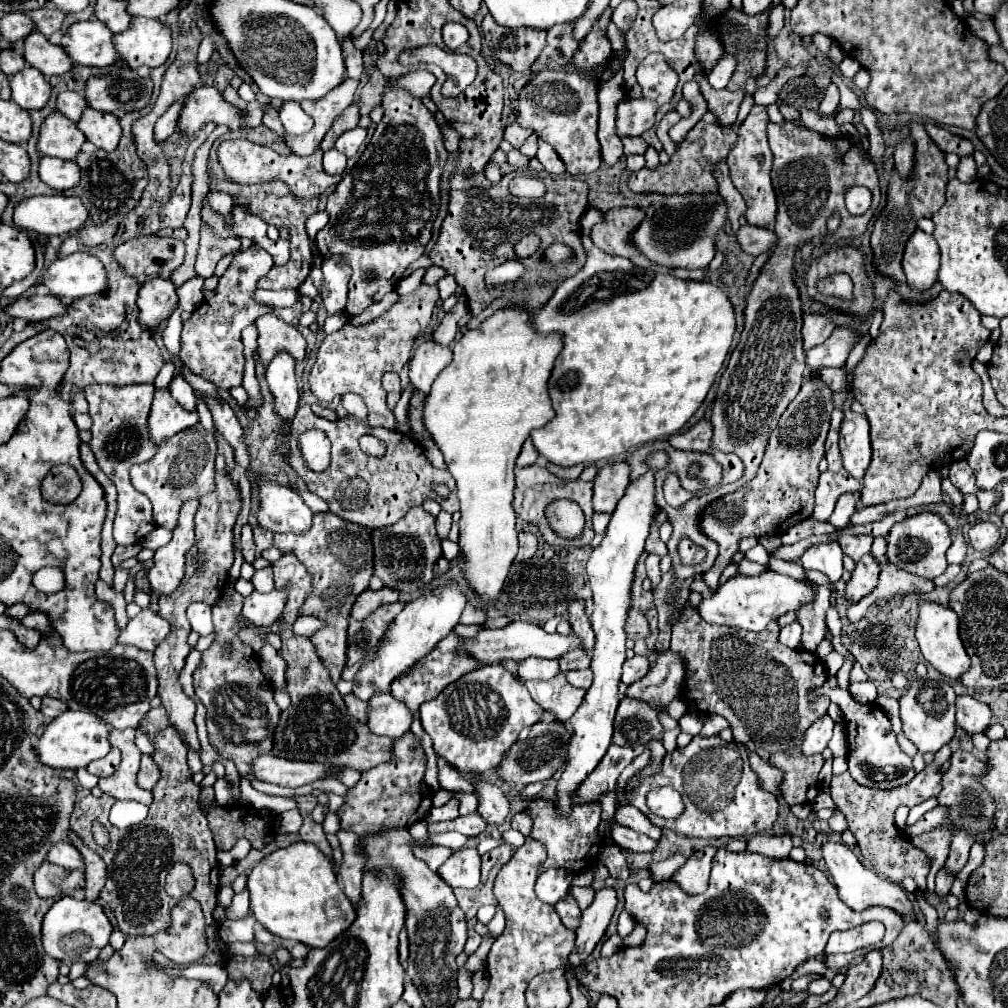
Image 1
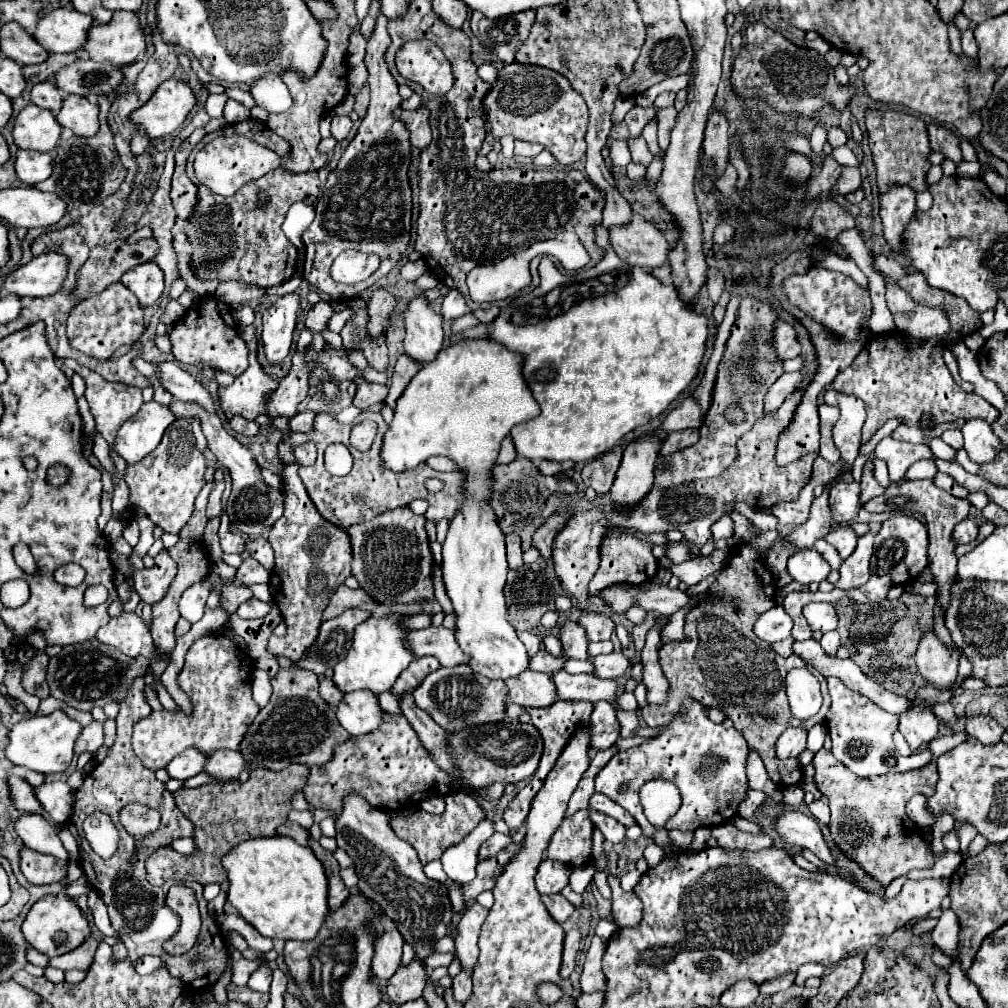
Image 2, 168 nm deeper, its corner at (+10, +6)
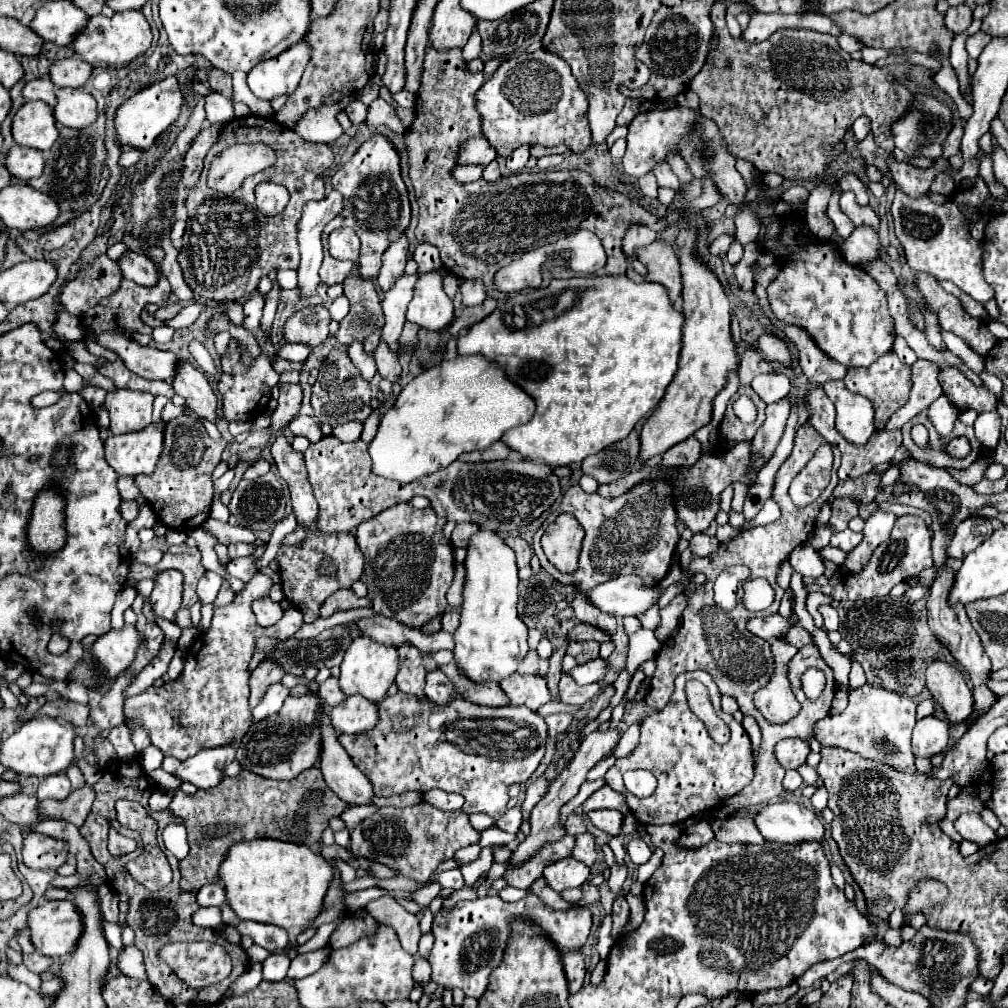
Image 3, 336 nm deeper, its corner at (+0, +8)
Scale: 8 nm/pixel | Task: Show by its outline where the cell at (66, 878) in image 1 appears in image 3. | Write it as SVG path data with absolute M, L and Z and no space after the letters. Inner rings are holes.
M28 831L24 837L22 859L30 869L58 869L66 861L66 849L58 839Z

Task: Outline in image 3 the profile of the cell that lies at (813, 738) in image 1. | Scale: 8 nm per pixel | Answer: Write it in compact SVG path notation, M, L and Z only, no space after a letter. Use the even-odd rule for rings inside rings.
M782 739L774 749L774 755L784 769L798 769L806 761L808 753L810 749L802 739Z

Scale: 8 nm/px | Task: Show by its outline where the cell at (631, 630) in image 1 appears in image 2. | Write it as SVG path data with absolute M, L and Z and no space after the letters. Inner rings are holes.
M590 613L588 617L578 619L578 623L586 629L590 641L606 641L616 629L616 623L608 613Z

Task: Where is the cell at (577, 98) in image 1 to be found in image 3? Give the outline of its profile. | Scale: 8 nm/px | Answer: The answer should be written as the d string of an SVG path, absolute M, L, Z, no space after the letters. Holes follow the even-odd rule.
M546 49L532 53L522 53L502 61L494 75L478 89L476 93L476 111L482 117L482 135L498 151L500 157L508 157L520 145L566 145L572 153L582 153L590 147L590 127L588 127L588 99L578 87L576 77L572 75L568 63Z

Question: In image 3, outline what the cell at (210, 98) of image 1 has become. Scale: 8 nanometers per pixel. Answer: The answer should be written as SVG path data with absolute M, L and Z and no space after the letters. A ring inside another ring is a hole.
M166 77L162 81L154 81L152 85L144 87L142 91L134 93L130 99L126 99L118 109L114 117L114 129L116 129L116 143L120 147L132 147L132 149L148 149L154 139L178 119L180 107L182 107L182 93L178 89L176 77Z

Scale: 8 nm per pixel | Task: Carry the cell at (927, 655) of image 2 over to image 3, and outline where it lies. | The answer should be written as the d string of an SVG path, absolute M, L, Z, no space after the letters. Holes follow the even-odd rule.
M934 661L926 671L926 687L952 727L964 723L970 717L974 697L958 665Z

